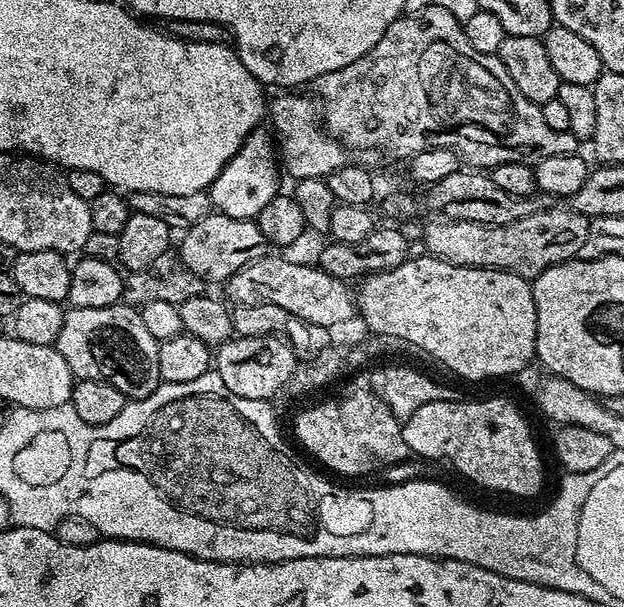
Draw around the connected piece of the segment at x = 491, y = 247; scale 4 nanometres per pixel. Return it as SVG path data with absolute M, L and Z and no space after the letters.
M569 206L544 208L542 212L519 218L519 222L511 222L507 226L442 219L441 224L426 226L424 251L452 264L468 268L494 268L532 282L543 270L564 260L572 260L580 253L589 233L589 221L590 217L573 211Z

